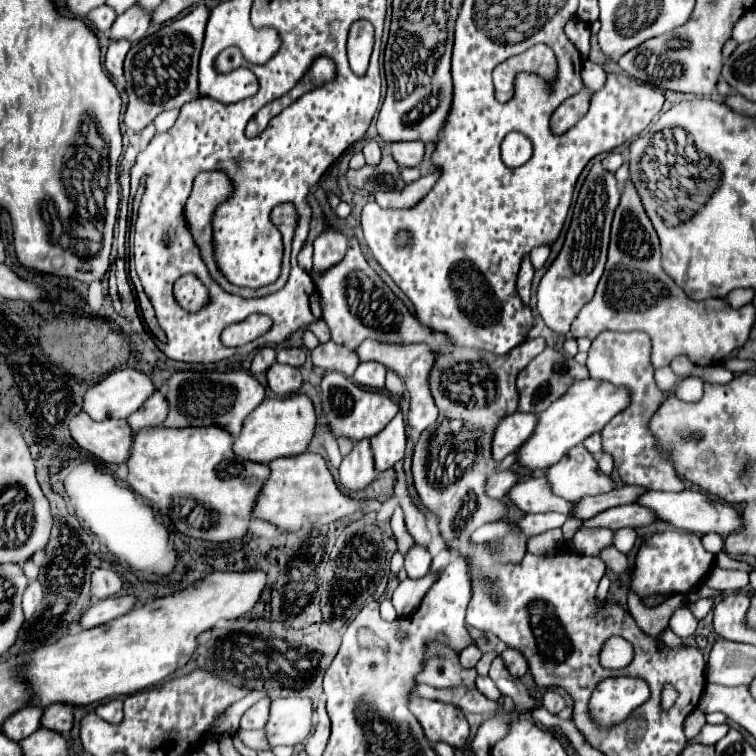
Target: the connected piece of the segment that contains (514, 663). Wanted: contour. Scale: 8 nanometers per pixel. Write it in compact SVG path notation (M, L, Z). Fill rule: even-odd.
M505 648L505 650L501 652L501 658L503 658L507 670L509 670L515 678L521 678L521 676L527 674L527 670L529 670L527 660L525 660L517 650L513 650L513 648Z

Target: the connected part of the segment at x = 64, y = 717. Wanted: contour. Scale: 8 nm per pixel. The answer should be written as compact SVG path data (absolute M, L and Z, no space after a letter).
M55 702L55 704L47 706L41 726L69 736L71 728L73 728L73 706L63 704L63 702Z

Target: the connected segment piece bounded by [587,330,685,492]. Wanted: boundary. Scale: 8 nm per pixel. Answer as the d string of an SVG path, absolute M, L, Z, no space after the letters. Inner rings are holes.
M601 332L589 350L587 368L591 378L607 380L615 386L627 386L633 394L627 410L617 414L603 430L603 450L613 454L615 468L625 484L647 486L651 490L669 490L681 492L683 480L675 474L667 454L659 452L655 446L655 438L649 432L649 420L661 402L667 398L665 392L657 390L653 380L653 364L651 364L651 338L645 332Z

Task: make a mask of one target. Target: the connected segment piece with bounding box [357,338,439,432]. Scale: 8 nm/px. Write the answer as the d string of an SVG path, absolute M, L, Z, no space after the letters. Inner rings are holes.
M367 338L357 348L357 354L361 360L377 360L377 362L385 364L387 368L395 370L403 378L405 388L411 396L411 408L409 408L409 416L407 416L407 422L411 428L423 432L425 428L429 428L437 420L439 408L437 408L433 394L431 394L431 388L429 388L429 374L431 374L431 368L435 366L435 360L437 360L437 354L431 346L407 346L407 344L393 344L393 342L375 342L375 340Z

